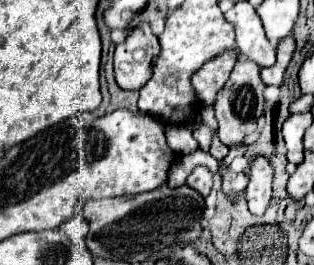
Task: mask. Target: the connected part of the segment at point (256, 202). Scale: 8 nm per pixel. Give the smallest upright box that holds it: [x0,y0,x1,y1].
[246,158,272,216]

